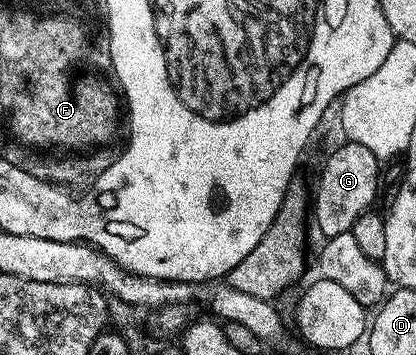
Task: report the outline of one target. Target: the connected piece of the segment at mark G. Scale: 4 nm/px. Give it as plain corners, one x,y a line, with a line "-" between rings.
343,141
343,146
338,146
326,158
326,163
322,166
322,175
318,178
318,191
315,189
312,194
312,222
318,225
318,230
322,233
323,239
341,234
349,234
352,224
364,213
375,205
378,197
378,179
380,177
380,160
364,144

